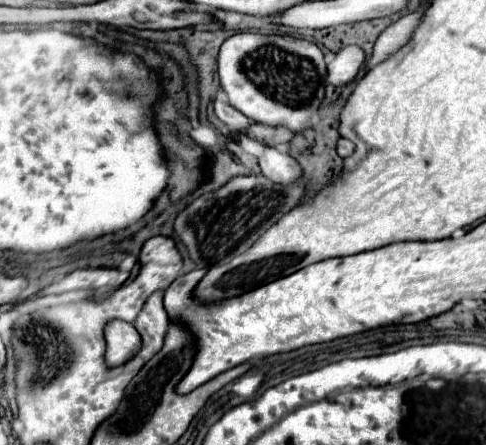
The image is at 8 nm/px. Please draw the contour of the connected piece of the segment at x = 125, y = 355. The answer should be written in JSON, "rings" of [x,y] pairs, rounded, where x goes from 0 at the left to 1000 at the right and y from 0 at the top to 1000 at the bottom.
{"rings":[[[228,721],[216,735],[216,816],[220,825],[245,825],[261,816],[290,780],[290,757],[270,726],[257,721]]]}

